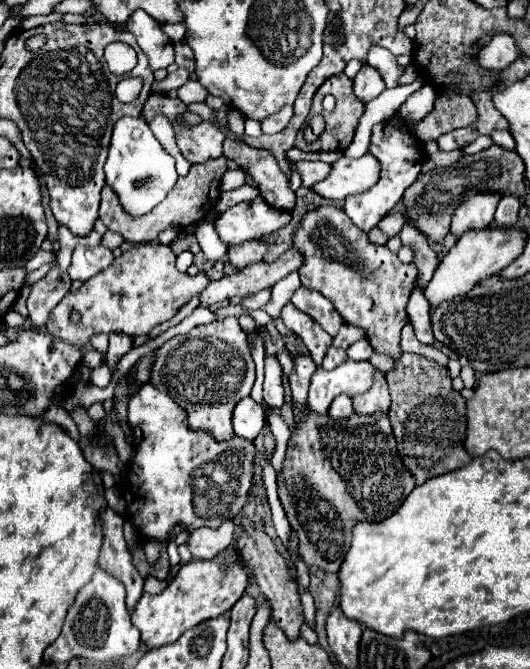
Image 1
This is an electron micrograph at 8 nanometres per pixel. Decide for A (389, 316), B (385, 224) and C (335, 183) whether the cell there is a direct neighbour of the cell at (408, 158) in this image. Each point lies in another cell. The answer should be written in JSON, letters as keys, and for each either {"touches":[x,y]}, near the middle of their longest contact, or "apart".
{"A":{"touches":[352,220]},"B":{"touches":[382,217]},"C":{"touches":[371,186]}}

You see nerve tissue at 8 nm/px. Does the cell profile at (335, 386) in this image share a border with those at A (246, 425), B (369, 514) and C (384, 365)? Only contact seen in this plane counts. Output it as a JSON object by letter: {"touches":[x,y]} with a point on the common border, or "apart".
{"A":"apart","B":{"touches":[316,413]},"C":{"touches":[375,366]}}

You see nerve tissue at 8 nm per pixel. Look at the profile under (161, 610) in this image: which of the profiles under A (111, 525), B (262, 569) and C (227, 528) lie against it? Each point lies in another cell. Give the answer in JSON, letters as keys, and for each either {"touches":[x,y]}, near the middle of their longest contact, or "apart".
{"A":{"touches":[137,603]},"B":{"touches":[241,557]},"C":{"touches":[216,555]}}

